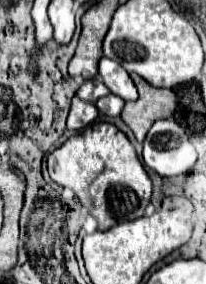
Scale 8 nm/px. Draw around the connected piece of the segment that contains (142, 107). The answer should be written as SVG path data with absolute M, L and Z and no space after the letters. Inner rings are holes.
M131 74L131 78L139 90L139 100L127 102L121 118L133 130L137 142L143 142L147 130L155 120L173 116L177 108L177 96L173 94L173 90L151 86L137 74Z

